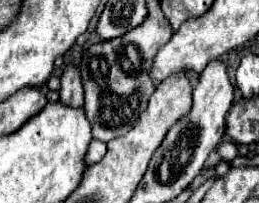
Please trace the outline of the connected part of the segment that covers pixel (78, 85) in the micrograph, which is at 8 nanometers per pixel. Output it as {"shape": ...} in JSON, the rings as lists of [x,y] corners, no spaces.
{"shape":[[[68,64],[62,74],[62,88],[60,88],[60,102],[82,108],[84,106],[84,90],[82,90],[82,78],[78,72],[78,64]]]}

